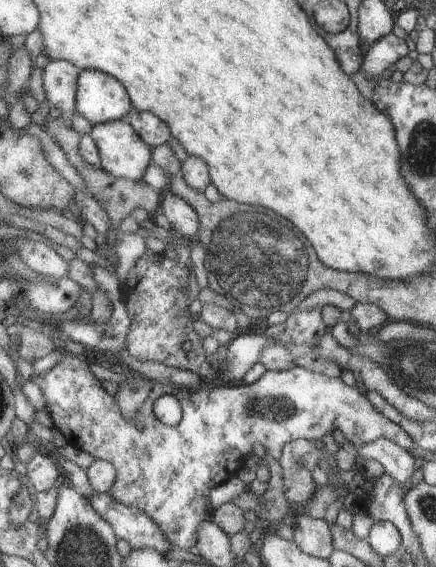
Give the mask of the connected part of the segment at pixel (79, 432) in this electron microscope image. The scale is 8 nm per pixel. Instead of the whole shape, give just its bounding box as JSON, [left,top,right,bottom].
[29,352,415,550]

